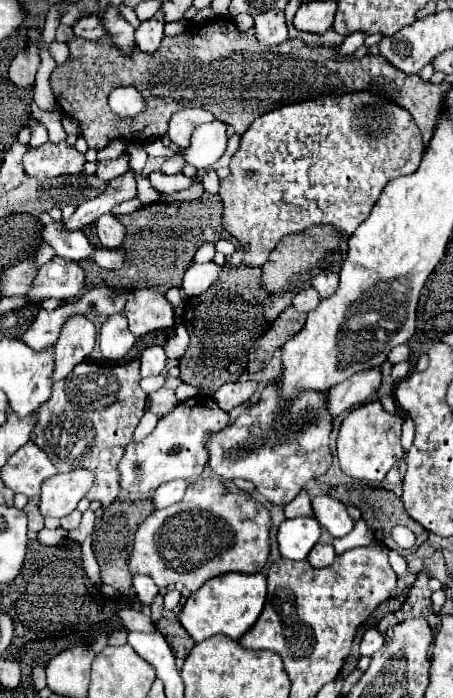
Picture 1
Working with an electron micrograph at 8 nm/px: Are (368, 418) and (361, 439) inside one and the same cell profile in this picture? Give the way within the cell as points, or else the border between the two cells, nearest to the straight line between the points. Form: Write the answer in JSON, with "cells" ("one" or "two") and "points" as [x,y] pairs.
{"cells":"one","points":[[361,428]]}

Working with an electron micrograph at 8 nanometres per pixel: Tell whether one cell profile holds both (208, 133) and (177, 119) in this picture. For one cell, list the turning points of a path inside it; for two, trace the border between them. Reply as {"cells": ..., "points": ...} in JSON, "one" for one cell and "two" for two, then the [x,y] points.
{"cells":"two","points":[[178,150],[189,146],[192,133],[197,126],[216,119]]}

